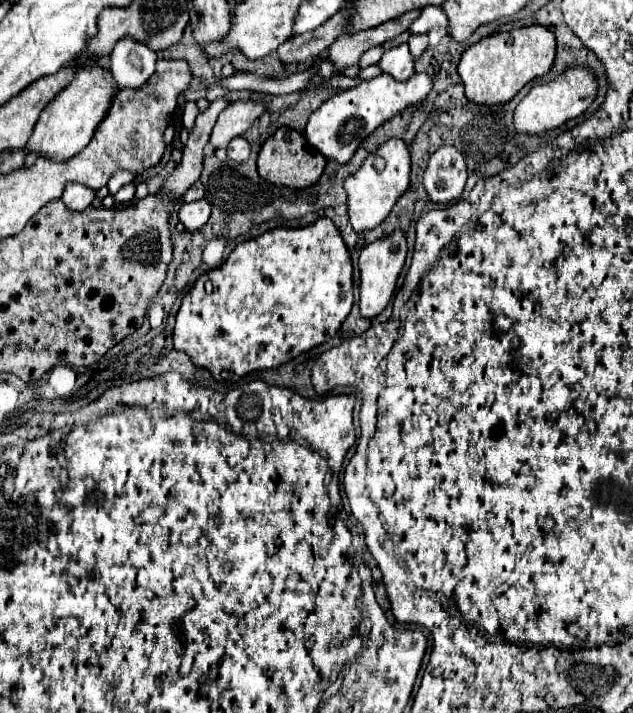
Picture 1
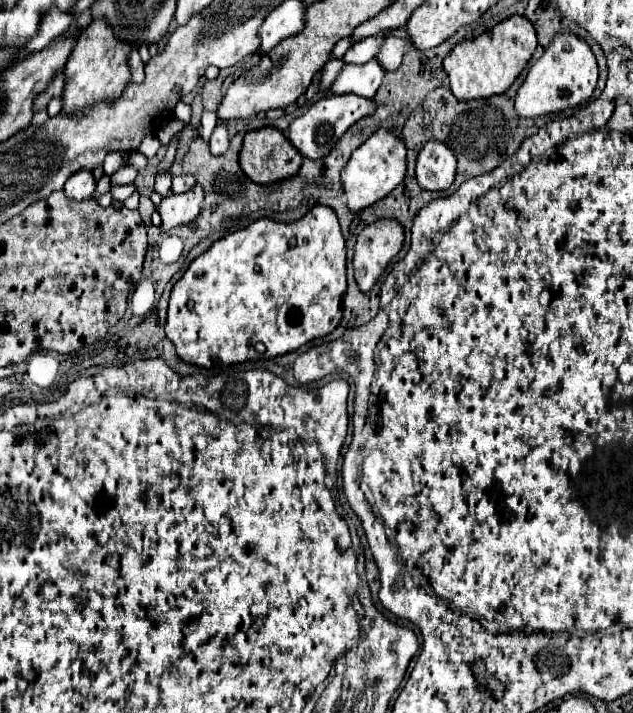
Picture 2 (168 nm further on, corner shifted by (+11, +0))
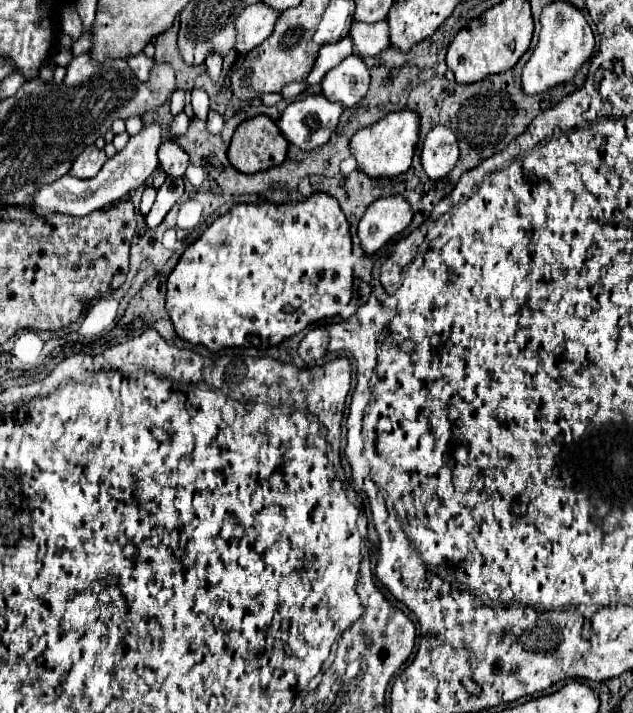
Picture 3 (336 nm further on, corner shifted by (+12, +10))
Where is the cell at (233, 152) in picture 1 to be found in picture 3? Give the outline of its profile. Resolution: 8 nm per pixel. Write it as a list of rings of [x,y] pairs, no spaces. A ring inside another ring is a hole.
[[[210,110],[208,120],[206,120],[206,126],[208,126],[208,132],[212,132],[212,134],[220,134],[220,130],[222,130],[222,126],[224,126],[224,118],[222,118],[218,112]]]

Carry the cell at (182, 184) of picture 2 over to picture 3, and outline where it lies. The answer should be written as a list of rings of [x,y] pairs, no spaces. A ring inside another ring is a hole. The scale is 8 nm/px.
[[[162,142],[158,148],[158,162],[168,176],[184,176],[188,168],[188,154],[176,142]]]

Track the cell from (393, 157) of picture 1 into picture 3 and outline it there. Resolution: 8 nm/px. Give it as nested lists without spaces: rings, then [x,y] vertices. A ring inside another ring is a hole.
[[[404,108],[404,110],[398,110],[398,112],[384,116],[376,124],[370,124],[366,128],[356,130],[350,146],[352,146],[352,152],[358,160],[360,170],[364,170],[372,178],[378,178],[378,176],[392,178],[392,176],[398,176],[410,168],[412,156],[414,156],[414,150],[418,144],[418,134],[420,134],[418,112]]]

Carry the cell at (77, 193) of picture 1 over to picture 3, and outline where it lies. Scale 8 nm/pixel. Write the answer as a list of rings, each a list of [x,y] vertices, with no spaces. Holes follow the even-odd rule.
[[[88,146],[74,160],[70,173],[80,179],[93,178],[100,172],[104,162],[106,162],[104,150],[98,150],[96,146]]]

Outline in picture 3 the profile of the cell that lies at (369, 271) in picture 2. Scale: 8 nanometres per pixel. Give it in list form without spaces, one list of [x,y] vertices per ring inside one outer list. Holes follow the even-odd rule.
[[[386,196],[374,200],[358,224],[358,238],[366,254],[374,254],[390,238],[412,222],[412,206],[404,196]]]

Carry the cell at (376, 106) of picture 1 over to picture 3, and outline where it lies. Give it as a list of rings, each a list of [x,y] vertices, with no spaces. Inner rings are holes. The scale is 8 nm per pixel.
[[[314,94],[288,104],[280,116],[278,128],[292,146],[314,150],[328,142],[340,114],[340,104],[332,104],[324,94]]]

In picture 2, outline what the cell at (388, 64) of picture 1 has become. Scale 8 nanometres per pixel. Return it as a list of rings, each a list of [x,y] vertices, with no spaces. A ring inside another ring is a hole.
[[[369,60],[365,64],[347,64],[345,70],[341,70],[337,80],[333,82],[331,90],[335,94],[353,92],[373,98],[385,80],[385,74],[387,70],[377,60]]]

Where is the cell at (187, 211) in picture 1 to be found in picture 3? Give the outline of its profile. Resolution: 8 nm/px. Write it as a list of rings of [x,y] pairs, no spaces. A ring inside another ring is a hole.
[[[166,178],[164,184],[160,186],[156,200],[152,204],[152,210],[144,216],[146,218],[146,226],[148,228],[156,228],[164,216],[168,214],[168,210],[176,204],[176,200],[184,194],[184,180],[182,178]]]

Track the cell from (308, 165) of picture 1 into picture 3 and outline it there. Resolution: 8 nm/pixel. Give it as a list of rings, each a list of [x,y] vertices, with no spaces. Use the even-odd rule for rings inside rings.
[[[254,116],[236,128],[228,148],[228,160],[236,170],[254,174],[280,164],[286,158],[286,150],[288,142],[274,120]]]

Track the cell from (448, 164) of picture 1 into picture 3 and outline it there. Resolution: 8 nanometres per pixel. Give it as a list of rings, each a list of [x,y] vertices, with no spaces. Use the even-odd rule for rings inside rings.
[[[434,126],[422,146],[422,166],[432,180],[444,178],[458,162],[458,140],[444,128]]]

